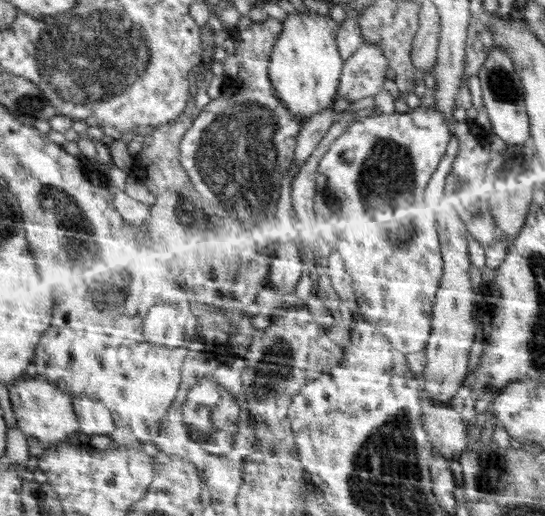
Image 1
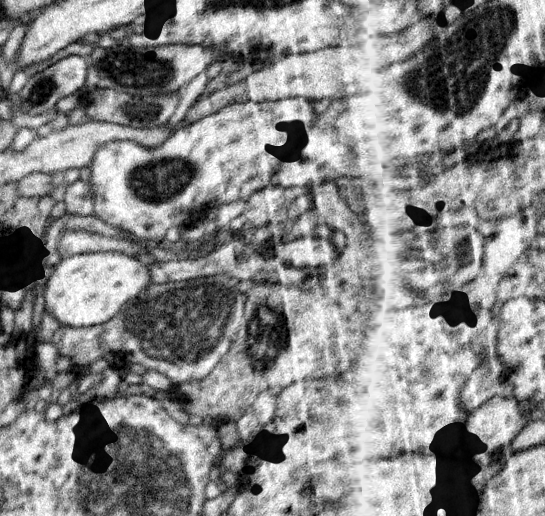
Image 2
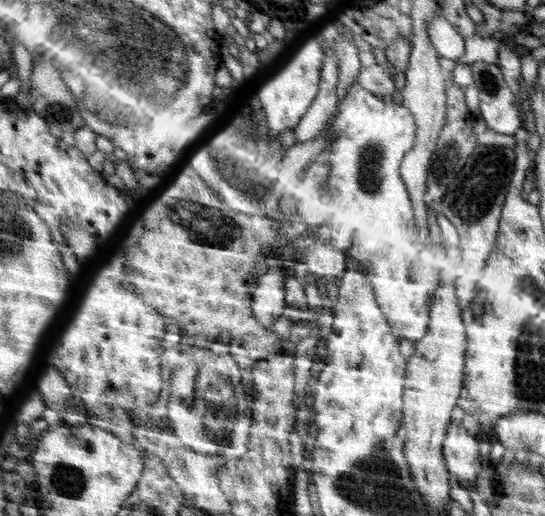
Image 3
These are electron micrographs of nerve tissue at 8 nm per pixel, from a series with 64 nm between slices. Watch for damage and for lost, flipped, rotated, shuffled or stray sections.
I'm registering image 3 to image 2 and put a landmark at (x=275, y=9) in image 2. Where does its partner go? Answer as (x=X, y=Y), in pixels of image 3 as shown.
(x=515, y=341)

